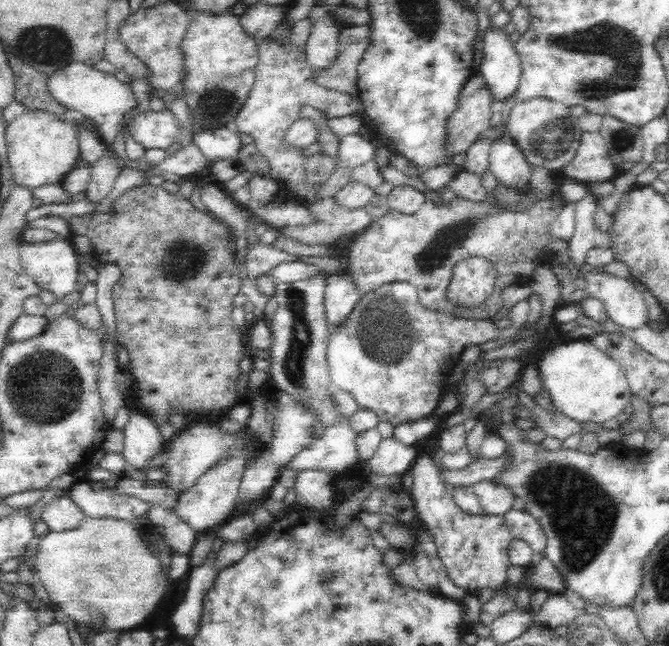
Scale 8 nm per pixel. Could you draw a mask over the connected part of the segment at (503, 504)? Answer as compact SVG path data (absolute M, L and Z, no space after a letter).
M482 481L471 486L476 493L478 502L486 515L503 516L512 510L515 496L503 484Z

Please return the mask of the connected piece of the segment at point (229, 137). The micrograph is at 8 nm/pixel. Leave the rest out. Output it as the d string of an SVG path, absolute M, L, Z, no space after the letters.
M226 126L214 130L194 130L192 143L213 162L226 159L236 162L242 148L238 133Z

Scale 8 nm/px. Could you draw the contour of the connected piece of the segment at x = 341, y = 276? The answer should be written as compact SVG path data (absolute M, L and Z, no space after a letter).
M335 272L326 276L324 306L330 333L343 324L354 311L361 293L345 273Z

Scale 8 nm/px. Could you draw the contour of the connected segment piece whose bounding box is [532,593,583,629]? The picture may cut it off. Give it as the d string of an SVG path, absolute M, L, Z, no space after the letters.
M551 594L550 598L532 614L534 624L554 629L560 624L567 625L576 615L583 612L581 607L571 604L565 597L564 594Z

